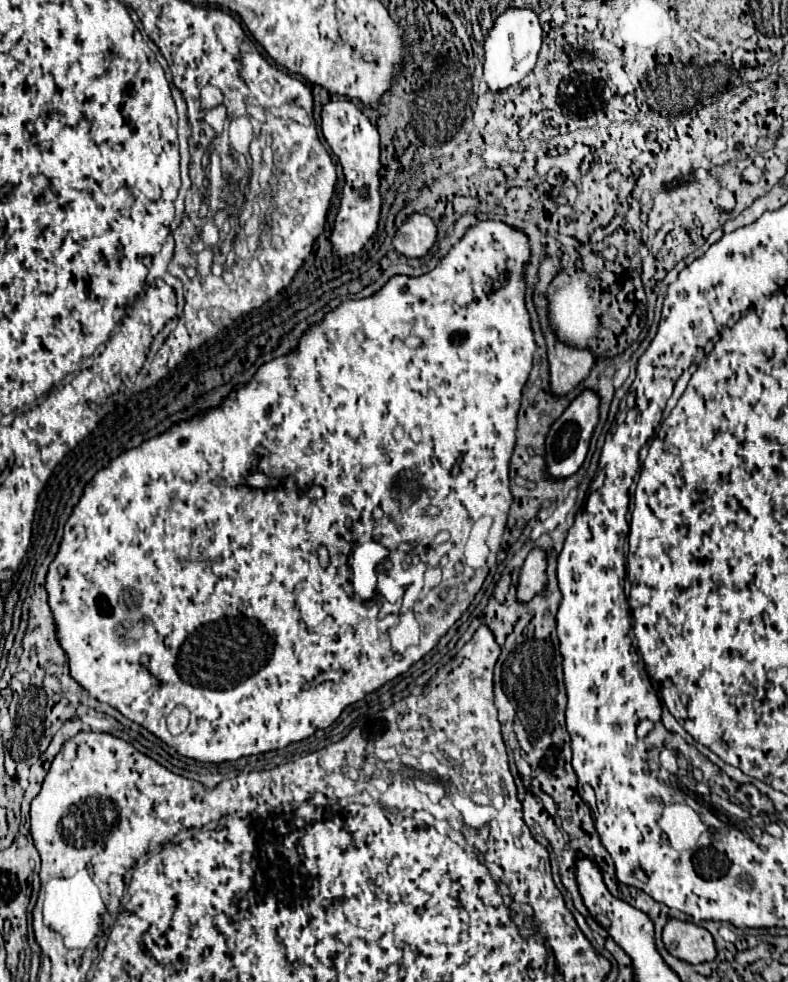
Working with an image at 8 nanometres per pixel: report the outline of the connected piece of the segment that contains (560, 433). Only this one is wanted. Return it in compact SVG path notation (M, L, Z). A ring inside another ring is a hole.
M586 388L570 402L570 406L564 410L564 414L552 424L548 438L546 438L546 466L548 466L550 476L566 478L566 476L572 476L582 466L582 462L588 454L588 444L590 444L592 432L598 424L598 416L600 416L600 396L596 390Z

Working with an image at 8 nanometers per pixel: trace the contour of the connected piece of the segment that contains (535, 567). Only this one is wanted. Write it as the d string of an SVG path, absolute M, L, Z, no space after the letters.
M532 548L532 552L528 554L522 572L520 572L520 580L516 584L516 598L518 602L526 604L530 602L536 594L546 590L548 584L548 576L546 576L546 550L544 548Z

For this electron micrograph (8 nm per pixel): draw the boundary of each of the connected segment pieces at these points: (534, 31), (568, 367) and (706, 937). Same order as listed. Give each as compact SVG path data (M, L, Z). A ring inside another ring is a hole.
M506 6L494 20L484 40L484 80L492 90L504 90L518 84L536 64L538 50L542 44L542 28L538 16L530 8Z
M556 338L554 350L548 350L548 362L552 392L562 396L590 374L594 356L588 348L570 348Z
M670 920L664 926L664 946L670 950L672 944L678 944L674 956L688 964L702 964L716 958L714 938L706 928L700 928L692 922Z

